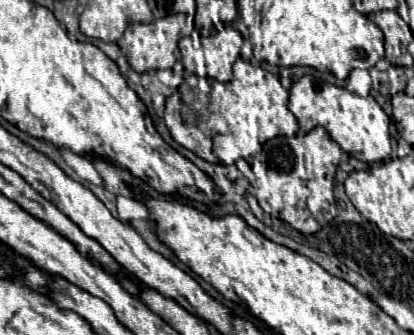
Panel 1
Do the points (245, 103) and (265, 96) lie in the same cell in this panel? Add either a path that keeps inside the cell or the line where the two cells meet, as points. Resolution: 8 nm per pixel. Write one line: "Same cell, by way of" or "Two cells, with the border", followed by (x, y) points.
Same cell, by way of (250, 90)

